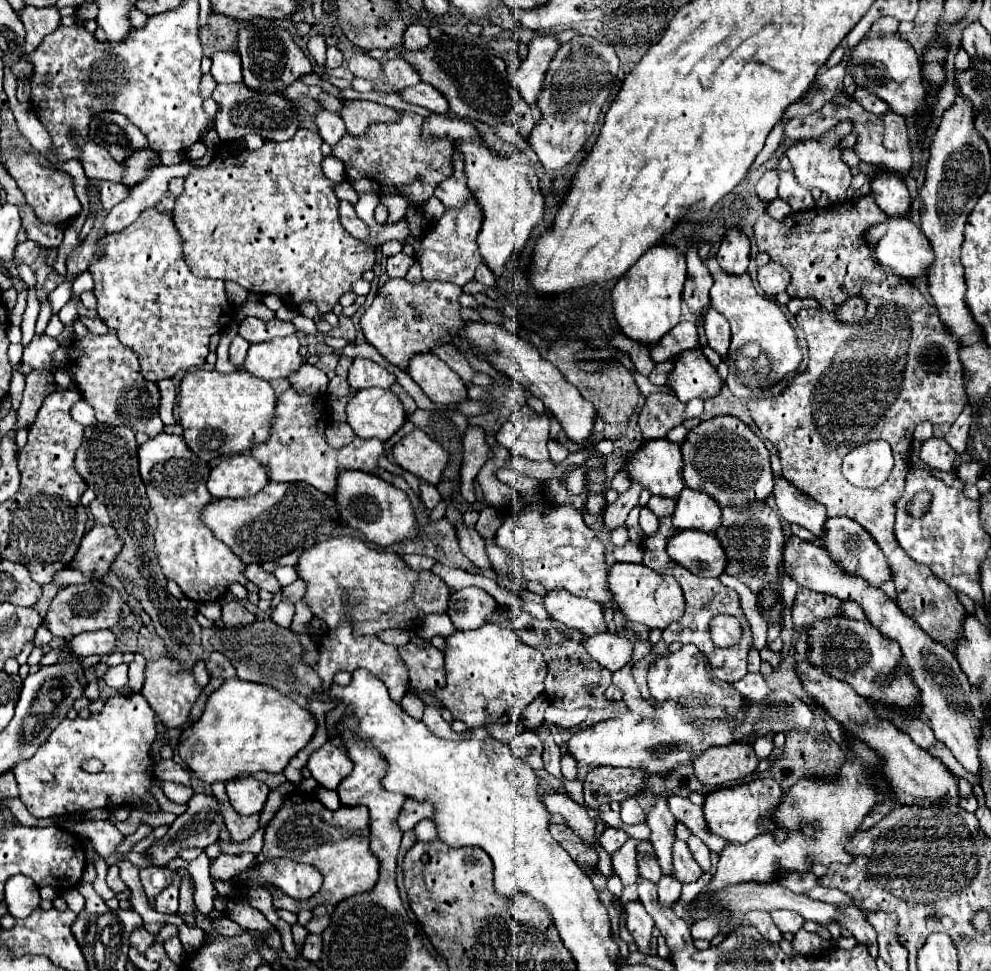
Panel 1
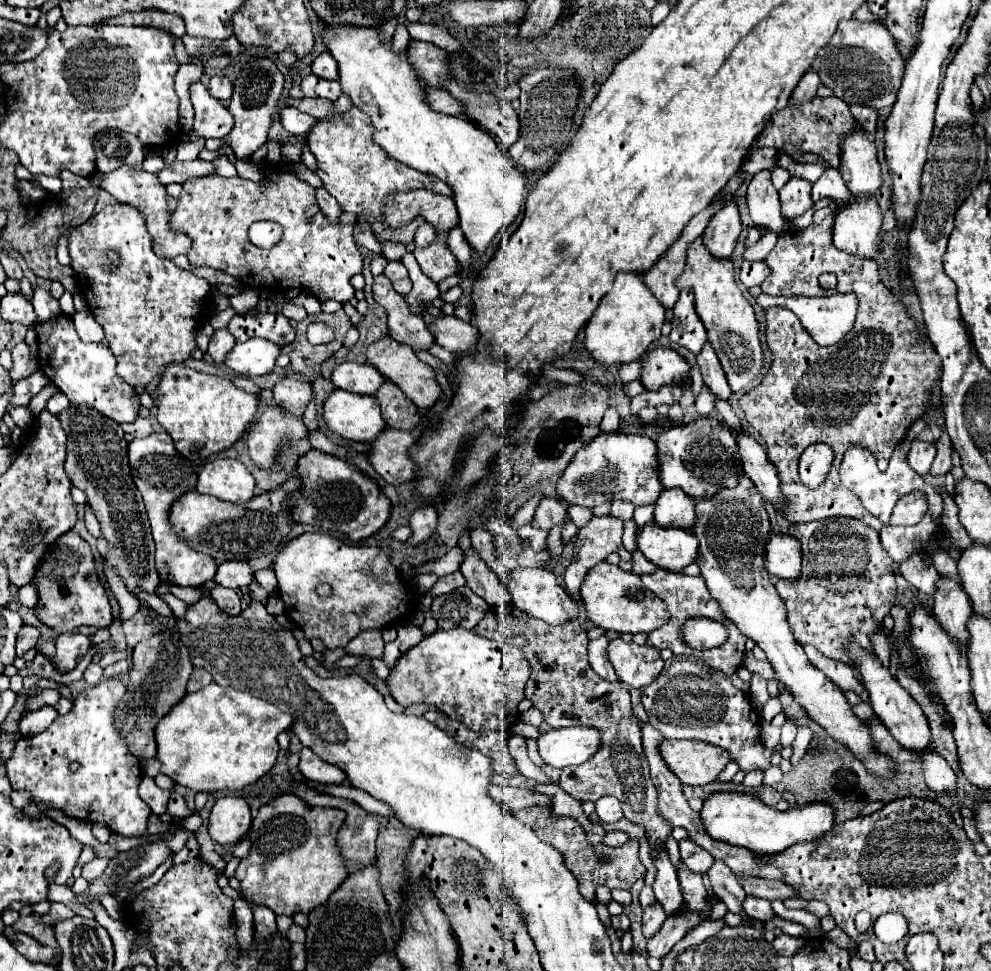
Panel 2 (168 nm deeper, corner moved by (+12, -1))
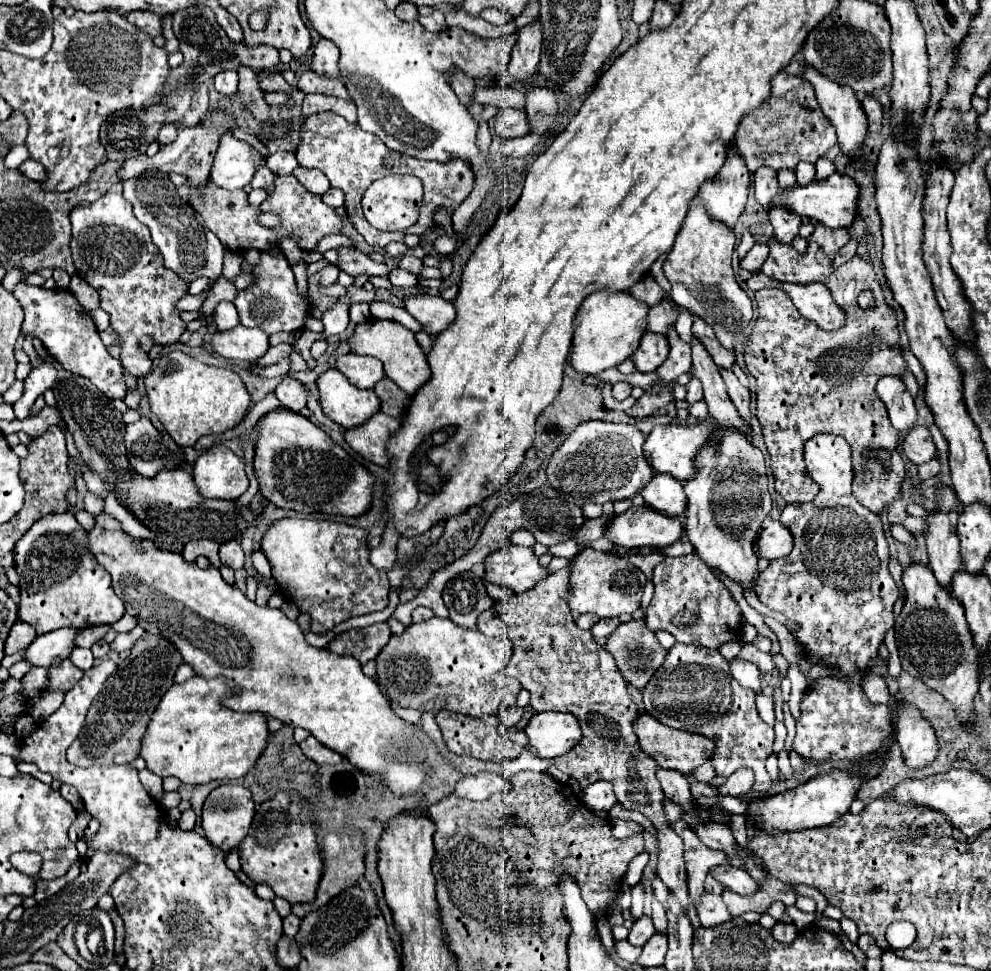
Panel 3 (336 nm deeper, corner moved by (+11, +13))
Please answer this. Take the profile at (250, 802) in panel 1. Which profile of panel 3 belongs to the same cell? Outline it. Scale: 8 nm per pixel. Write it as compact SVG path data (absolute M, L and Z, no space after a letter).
M217 786L203 806L203 830L205 838L217 844L223 852L229 852L239 846L239 842L247 836L247 830L251 826L255 814L255 804L251 798L251 792L243 786Z

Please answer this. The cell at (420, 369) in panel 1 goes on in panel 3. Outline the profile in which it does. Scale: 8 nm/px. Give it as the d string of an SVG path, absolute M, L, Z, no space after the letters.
M375 320L375 322L363 322L355 328L351 336L351 350L355 354L369 354L375 356L383 362L385 374L405 392L411 396L429 382L431 378L431 368L427 364L427 356L421 350L421 346L415 340L415 334L407 330L405 326L393 322L393 320Z

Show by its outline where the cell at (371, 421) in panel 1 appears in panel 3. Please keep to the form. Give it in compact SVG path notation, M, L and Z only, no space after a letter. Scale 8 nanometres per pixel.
M337 368L323 372L317 380L317 388L323 412L345 428L365 424L369 416L381 410L379 398L373 390L359 390Z

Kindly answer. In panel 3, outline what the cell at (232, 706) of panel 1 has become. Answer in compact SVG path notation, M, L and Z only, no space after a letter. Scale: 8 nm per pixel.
M193 676L183 684L173 684L161 698L139 752L147 768L161 778L177 776L183 784L193 786L245 776L255 766L261 750L267 748L267 714L233 712L223 706L227 696L229 680L225 676L215 676L211 680Z

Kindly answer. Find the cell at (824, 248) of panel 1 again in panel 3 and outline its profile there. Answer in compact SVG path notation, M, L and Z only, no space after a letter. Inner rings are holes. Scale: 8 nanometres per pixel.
M815 224L815 232L809 236L803 254L793 246L779 242L775 236L769 238L769 258L761 270L783 283L827 284L837 304L847 310L847 322L837 332L821 332L797 312L783 290L759 290L755 292L759 318L745 342L745 362L755 378L757 418L771 456L775 490L783 500L787 504L803 504L817 496L819 486L805 472L803 444L819 432L831 432L843 436L851 446L853 496L865 508L881 514L899 494L897 480L901 480L905 472L905 462L897 452L899 434L889 424L885 404L875 386L883 376L901 378L907 370L907 362L899 344L897 314L883 298L873 264L855 254L853 260L839 266L837 272L831 272L835 254L849 242L849 238L847 230L833 230ZM865 288L879 290L877 310L859 308L857 294Z

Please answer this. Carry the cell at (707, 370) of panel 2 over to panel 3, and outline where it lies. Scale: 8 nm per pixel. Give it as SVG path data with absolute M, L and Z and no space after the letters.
M719 368L719 370L721 370L721 376L723 376L725 384L727 384L727 392L731 396L731 402L741 412L741 416L745 420L749 420L749 416L751 416L751 412L749 412L749 400L751 400L749 390L737 380L737 376L731 370L725 370L725 368Z

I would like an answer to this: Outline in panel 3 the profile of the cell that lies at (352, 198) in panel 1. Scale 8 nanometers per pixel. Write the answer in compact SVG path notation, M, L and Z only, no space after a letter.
M279 150L279 152L275 152L275 154L269 154L265 164L267 164L267 168L269 168L275 176L291 174L293 168L299 166L295 152L287 152L287 150Z

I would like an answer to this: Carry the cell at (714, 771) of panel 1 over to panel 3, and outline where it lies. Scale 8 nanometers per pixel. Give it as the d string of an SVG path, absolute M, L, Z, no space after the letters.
M649 714L641 716L641 720L637 724L637 736L639 736L641 748L657 760L657 766L679 770L683 774L691 774L695 768L705 764L715 752L715 742L711 738L701 736L701 734L691 734L685 730L673 730L673 728L661 724L659 720L653 720L653 716L649 716Z

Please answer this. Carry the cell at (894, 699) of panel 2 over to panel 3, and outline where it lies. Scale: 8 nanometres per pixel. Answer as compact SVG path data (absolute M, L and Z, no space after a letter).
M893 698L893 702L901 704L897 706L895 738L905 760L911 768L923 768L931 764L939 750L931 722L919 708L905 708L905 702L899 698Z

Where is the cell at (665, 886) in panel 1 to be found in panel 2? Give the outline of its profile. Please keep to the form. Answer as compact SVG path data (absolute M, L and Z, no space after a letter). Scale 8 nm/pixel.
M654 904L654 906L646 908L644 916L642 916L642 934L644 934L644 938L652 938L660 930L664 920L666 920L666 914L664 914L660 904Z

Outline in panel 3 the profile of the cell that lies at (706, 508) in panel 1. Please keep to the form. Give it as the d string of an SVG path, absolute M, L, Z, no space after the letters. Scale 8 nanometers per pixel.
M657 474L653 480L641 490L647 506L665 514L679 516L687 510L687 496L683 492L683 482L675 480L669 474Z

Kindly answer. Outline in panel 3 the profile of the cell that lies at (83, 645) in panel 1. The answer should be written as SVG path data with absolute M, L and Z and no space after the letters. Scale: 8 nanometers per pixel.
M59 628L47 634L37 636L31 646L25 650L25 658L33 666L53 666L69 658L75 648L77 628Z

